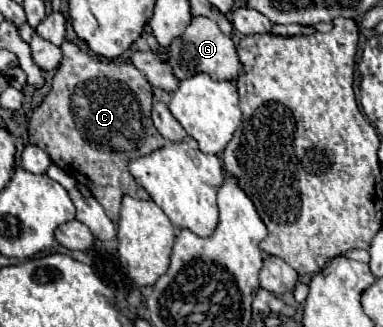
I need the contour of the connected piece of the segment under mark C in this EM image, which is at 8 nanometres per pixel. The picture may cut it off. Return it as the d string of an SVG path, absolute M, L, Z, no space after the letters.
M64 42L62 46L62 64L58 66L54 78L52 78L52 88L44 96L42 104L36 106L32 112L30 124L28 124L28 134L30 134L30 144L40 146L56 166L60 166L66 174L70 174L78 184L86 186L92 196L102 204L104 212L112 222L120 220L120 202L122 196L132 196L138 200L148 200L148 192L134 182L134 178L128 172L128 162L138 156L138 152L154 152L164 146L164 138L160 132L154 128L150 120L150 110L152 110L152 86L136 70L130 62L122 60L96 60L82 52L76 44Z

